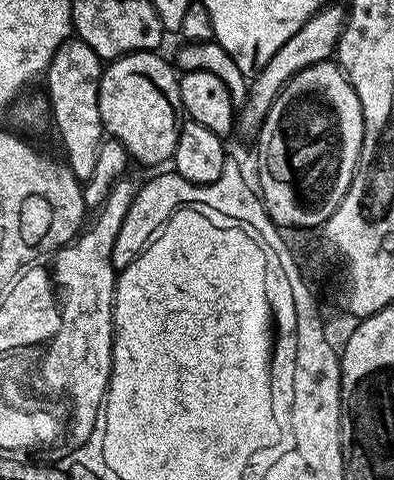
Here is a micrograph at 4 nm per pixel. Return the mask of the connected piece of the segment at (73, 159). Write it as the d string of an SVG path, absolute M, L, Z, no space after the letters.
M71 37L66 39L60 45L60 49L56 49L56 53L52 57L52 61L46 67L44 72L44 80L46 79L46 92L44 92L45 98L48 100L48 111L52 116L52 123L54 119L54 127L58 130L58 135L62 138L62 151L64 156L64 162L70 167L72 173L80 180L85 181L92 177L92 173L95 172L97 155L100 153L101 145L104 140L104 128L102 126L102 118L100 117L100 81L102 80L102 72L104 70L104 61L99 55L92 49L92 45L88 45L83 39L77 37Z

